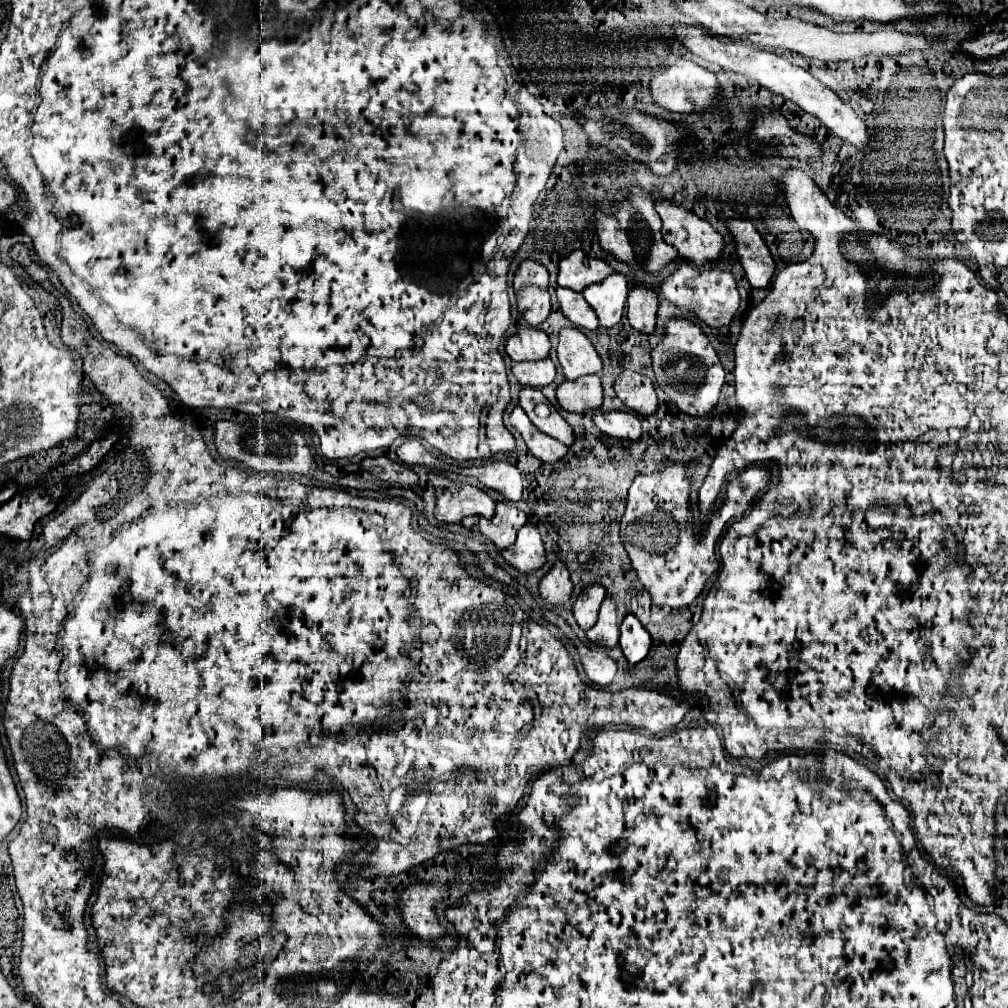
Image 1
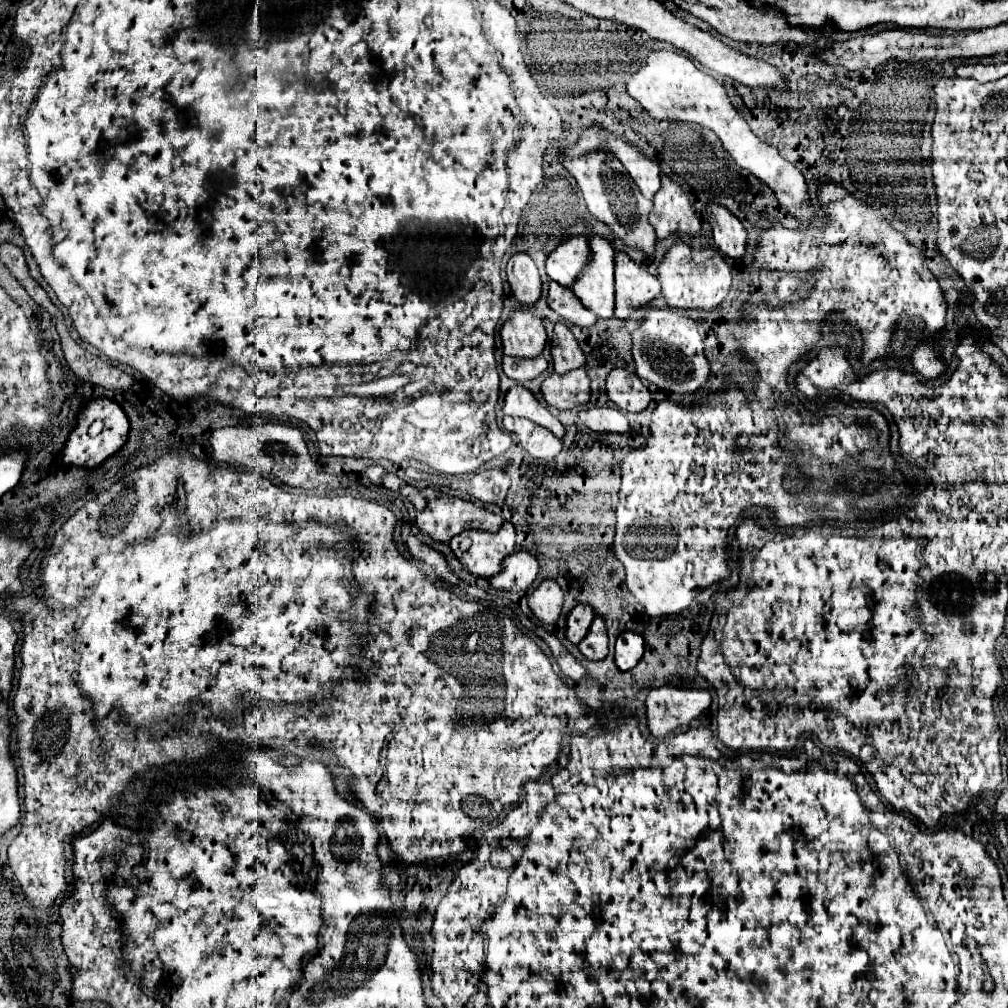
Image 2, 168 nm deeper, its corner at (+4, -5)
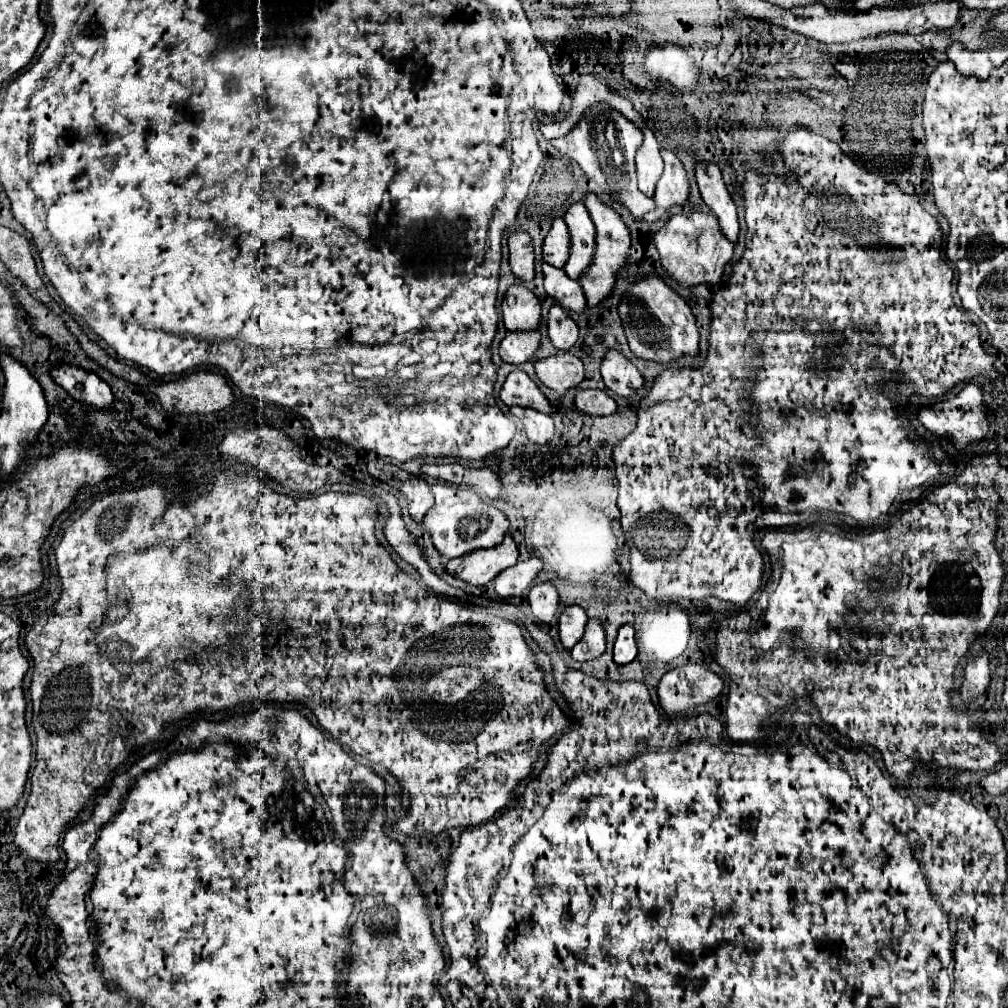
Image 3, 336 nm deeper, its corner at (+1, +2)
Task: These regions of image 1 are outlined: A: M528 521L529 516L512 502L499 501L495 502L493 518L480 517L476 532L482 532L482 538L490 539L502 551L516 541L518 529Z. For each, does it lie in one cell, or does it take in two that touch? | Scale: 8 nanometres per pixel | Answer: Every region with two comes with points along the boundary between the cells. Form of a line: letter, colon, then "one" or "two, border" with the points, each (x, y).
A: one

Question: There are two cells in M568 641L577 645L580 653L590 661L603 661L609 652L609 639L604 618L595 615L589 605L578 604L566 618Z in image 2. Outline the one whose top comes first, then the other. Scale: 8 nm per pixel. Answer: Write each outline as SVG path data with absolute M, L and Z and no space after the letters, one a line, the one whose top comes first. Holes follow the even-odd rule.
M576 605L566 618L565 636L568 641L573 645L578 645L588 633L594 617L594 610L589 605Z
M595 615L588 633L584 639L578 643L580 653L590 661L603 661L609 652L609 639L607 635L607 627L604 618Z

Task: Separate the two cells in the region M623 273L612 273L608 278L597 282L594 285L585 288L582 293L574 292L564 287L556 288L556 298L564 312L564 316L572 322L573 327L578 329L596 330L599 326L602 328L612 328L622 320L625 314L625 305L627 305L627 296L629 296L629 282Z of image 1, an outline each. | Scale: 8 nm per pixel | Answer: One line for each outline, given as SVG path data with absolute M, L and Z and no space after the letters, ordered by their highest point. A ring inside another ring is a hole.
M612 273L608 278L588 286L583 298L598 315L599 326L612 328L622 320L629 296L629 282L623 273Z
M564 287L556 288L556 298L564 312L564 316L578 329L596 330L599 327L598 315L583 298L580 292L574 292Z

